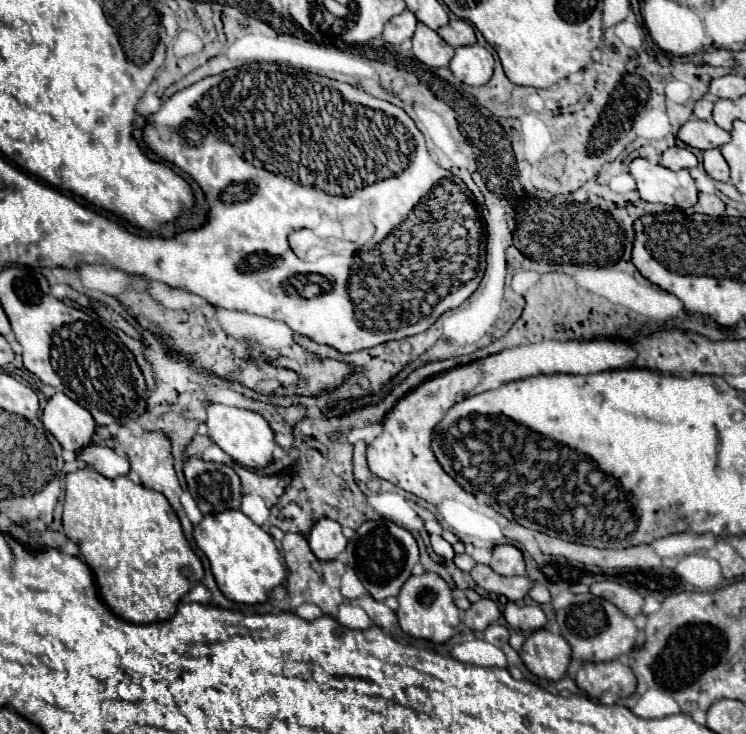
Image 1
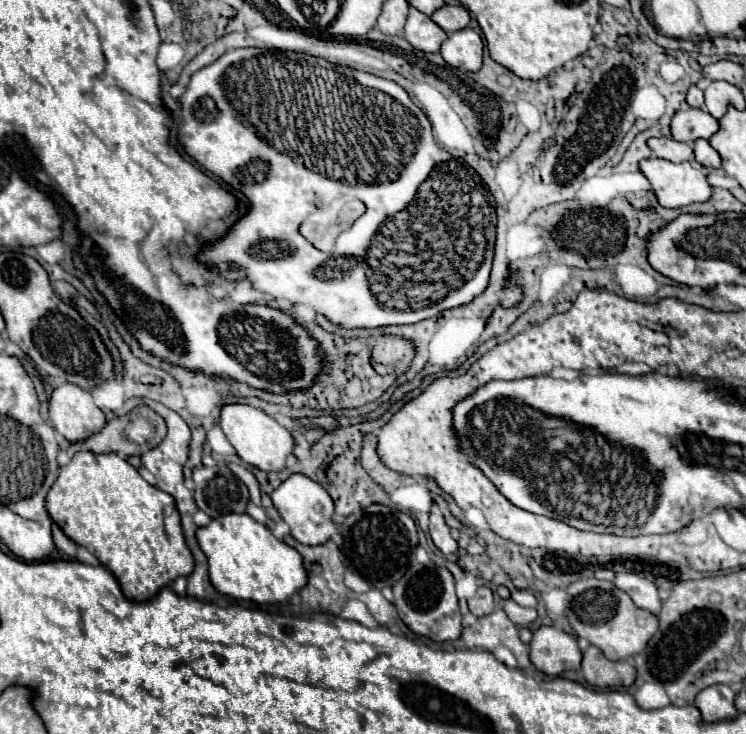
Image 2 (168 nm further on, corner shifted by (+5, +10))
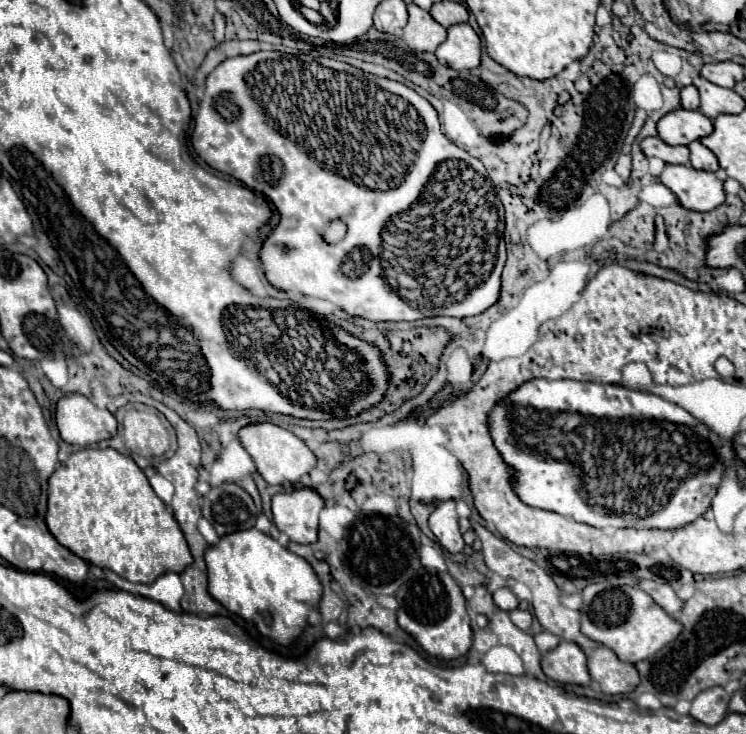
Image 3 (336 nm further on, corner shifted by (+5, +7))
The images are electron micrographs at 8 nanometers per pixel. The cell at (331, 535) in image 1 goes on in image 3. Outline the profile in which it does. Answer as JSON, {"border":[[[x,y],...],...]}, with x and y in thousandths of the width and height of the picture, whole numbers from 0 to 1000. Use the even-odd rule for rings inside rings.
{"border":[[[420,666],[371,672],[366,677],[366,713],[395,740],[422,740],[430,693],[433,680]]]}

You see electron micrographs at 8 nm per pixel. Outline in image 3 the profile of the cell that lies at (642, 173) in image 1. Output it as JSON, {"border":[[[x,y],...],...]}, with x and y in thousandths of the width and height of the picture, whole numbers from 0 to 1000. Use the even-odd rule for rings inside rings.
{"border":[[[894,225],[889,230],[883,247],[889,252],[894,252],[910,268],[910,277],[918,285],[926,285],[926,287],[953,287],[972,274],[969,247],[958,236],[950,236],[950,233],[934,233],[924,225]]]}

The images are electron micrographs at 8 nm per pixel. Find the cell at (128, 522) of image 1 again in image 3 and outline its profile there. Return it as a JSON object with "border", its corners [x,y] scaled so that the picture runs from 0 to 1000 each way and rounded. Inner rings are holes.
{"border":[[[114,609],[114,612],[106,612],[106,614],[95,617],[92,625],[90,625],[90,631],[79,634],[79,636],[71,642],[71,647],[66,650],[66,688],[63,688],[63,704],[60,704],[60,707],[63,707],[63,718],[66,718],[68,729],[71,729],[84,745],[90,745],[95,753],[101,753],[103,759],[114,762],[117,767],[122,767],[122,770],[127,770],[127,772],[146,775],[146,778],[151,778],[151,781],[157,781],[157,783],[162,783],[162,786],[168,786],[168,789],[173,789],[173,792],[178,792],[178,794],[200,794],[200,792],[205,792],[213,781],[218,781],[218,778],[243,778],[245,772],[256,770],[256,764],[259,764],[259,762],[256,762],[256,753],[253,753],[253,745],[251,745],[251,737],[248,737],[248,732],[245,732],[245,723],[240,721],[240,713],[235,710],[232,699],[229,699],[229,696],[221,691],[221,685],[208,674],[205,663],[200,661],[194,644],[184,636],[184,631],[181,631],[173,620],[162,620],[162,617],[154,614],[154,612],[119,612],[119,609]]]}

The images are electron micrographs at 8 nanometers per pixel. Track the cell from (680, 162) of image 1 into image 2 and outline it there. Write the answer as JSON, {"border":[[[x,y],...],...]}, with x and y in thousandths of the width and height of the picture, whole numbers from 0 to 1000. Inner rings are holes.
{"border":[[[873,188],[867,196],[881,215],[891,215],[897,221],[929,218],[929,202],[921,193],[910,193],[902,188]]]}

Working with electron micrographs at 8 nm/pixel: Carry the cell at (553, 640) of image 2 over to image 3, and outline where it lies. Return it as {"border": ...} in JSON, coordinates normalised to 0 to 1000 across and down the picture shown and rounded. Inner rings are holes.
{"border":[[[752,873],[741,887],[728,892],[728,917],[749,931],[790,933],[792,920],[787,914],[787,895],[773,876]]]}

